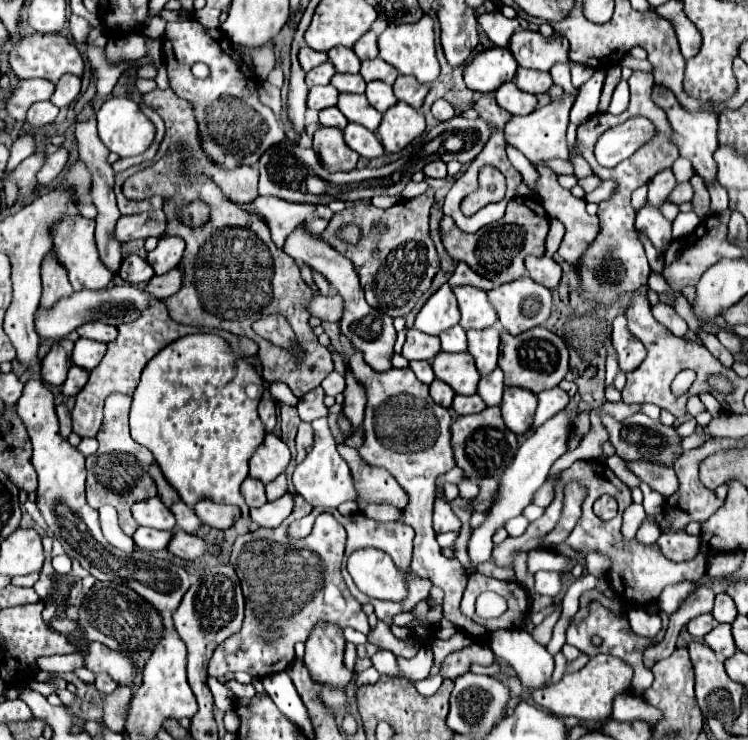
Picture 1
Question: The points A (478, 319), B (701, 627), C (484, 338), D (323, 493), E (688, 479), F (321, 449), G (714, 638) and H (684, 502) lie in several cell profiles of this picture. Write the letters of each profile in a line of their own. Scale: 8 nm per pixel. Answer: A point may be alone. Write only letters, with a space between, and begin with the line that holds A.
A
B
C
D F
E H
G

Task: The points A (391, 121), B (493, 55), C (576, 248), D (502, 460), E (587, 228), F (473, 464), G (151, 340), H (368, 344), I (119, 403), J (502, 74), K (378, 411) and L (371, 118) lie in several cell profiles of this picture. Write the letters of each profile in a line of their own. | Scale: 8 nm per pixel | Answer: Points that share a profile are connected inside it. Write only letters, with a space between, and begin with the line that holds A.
A
B J
C E
D F
G
H
I
K
L

